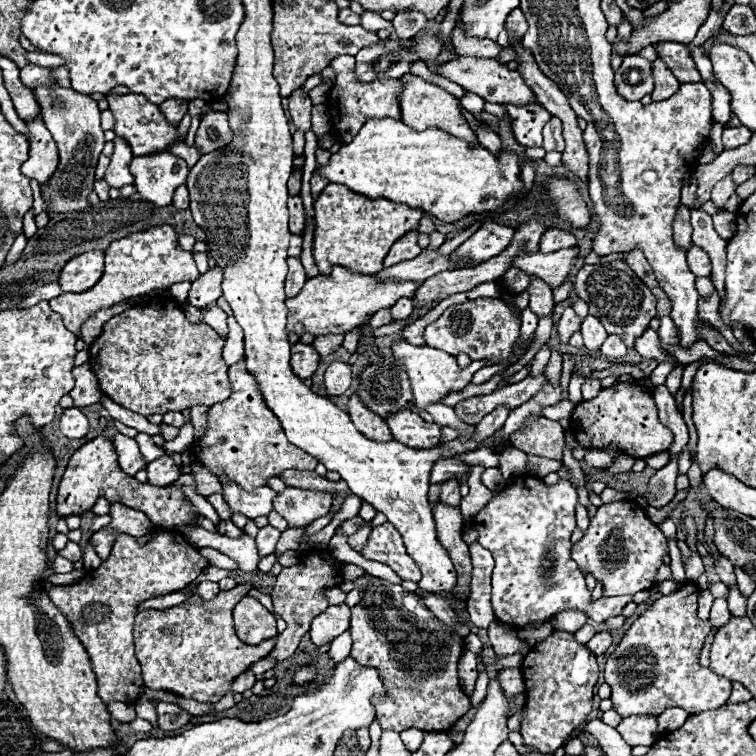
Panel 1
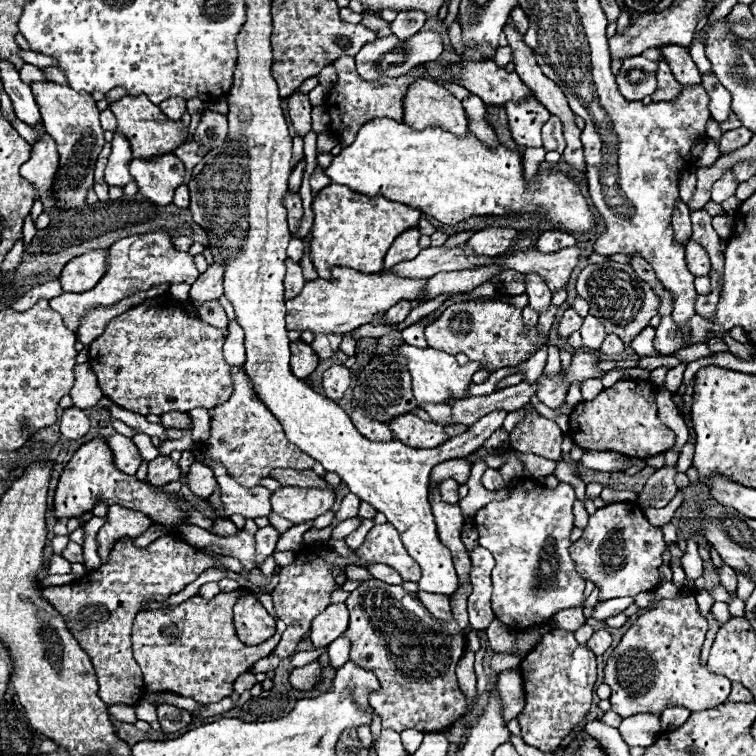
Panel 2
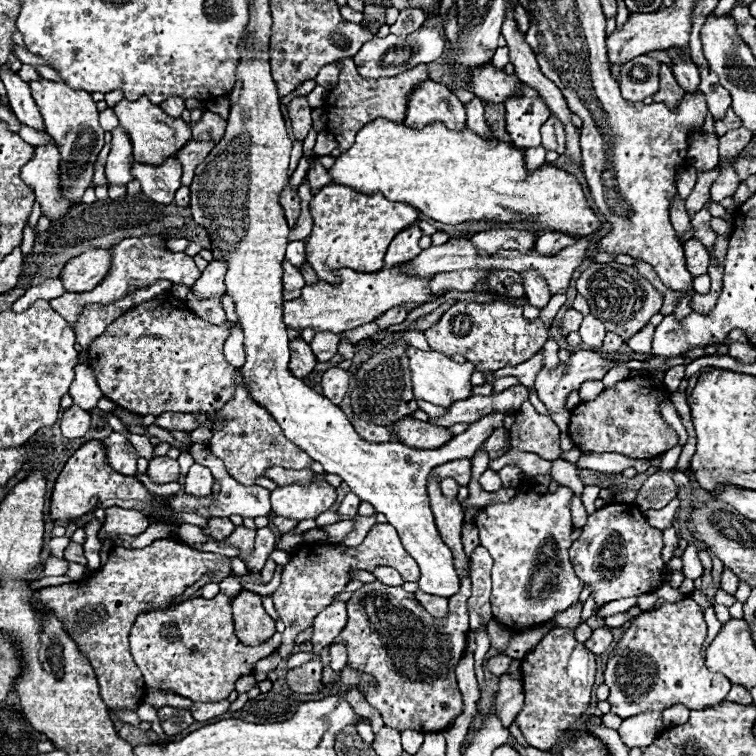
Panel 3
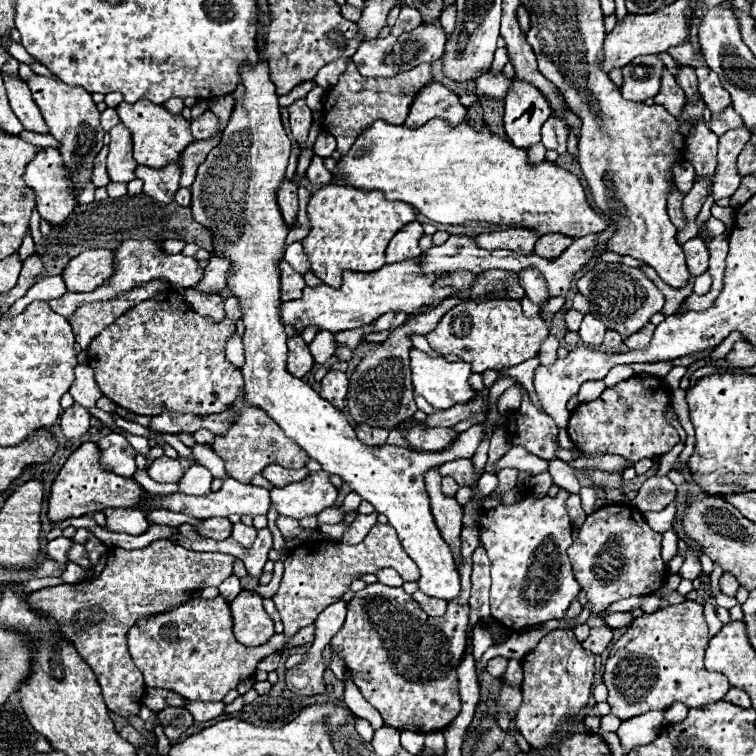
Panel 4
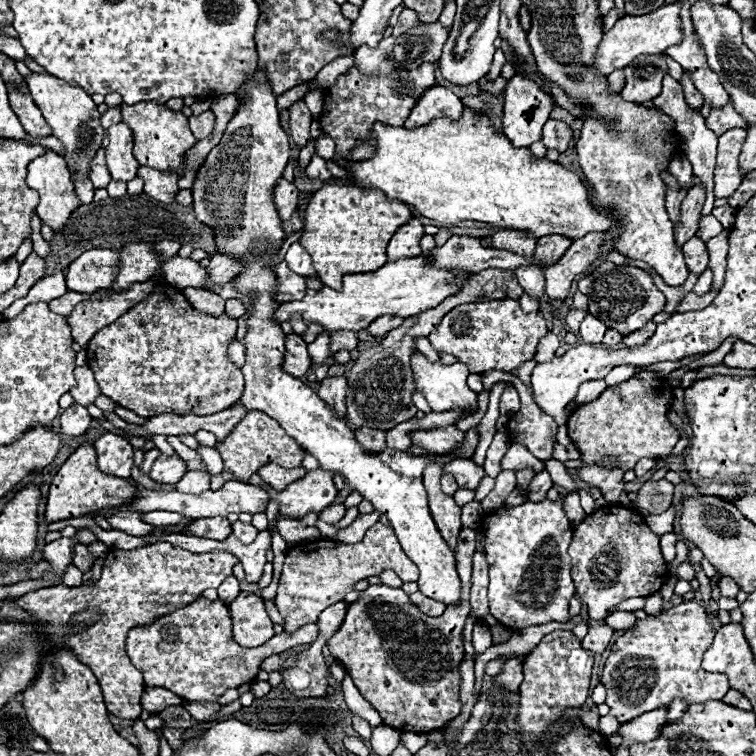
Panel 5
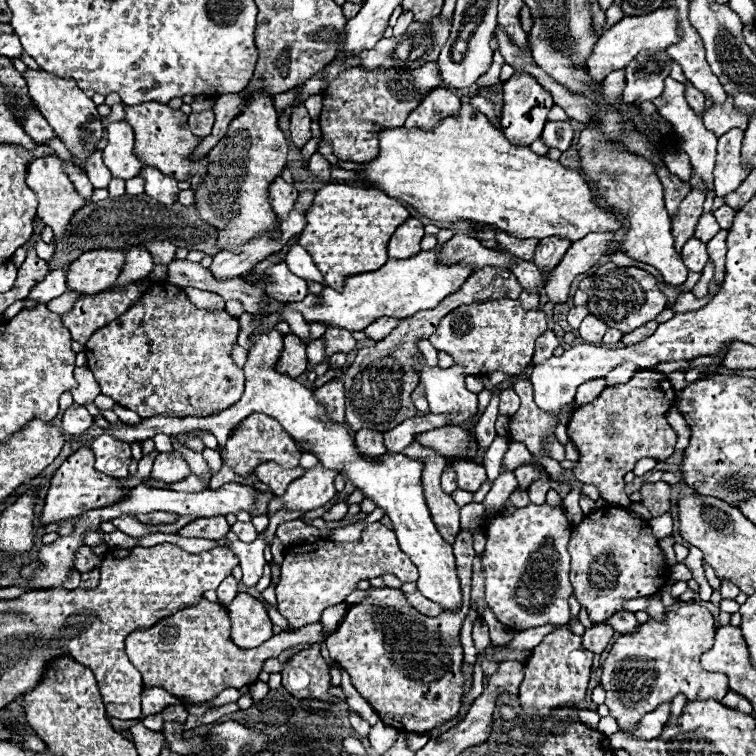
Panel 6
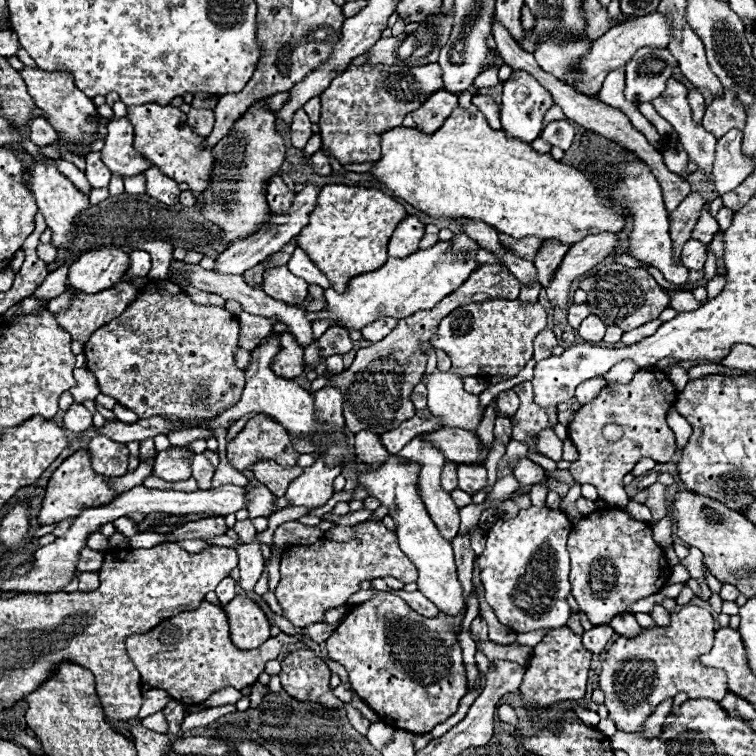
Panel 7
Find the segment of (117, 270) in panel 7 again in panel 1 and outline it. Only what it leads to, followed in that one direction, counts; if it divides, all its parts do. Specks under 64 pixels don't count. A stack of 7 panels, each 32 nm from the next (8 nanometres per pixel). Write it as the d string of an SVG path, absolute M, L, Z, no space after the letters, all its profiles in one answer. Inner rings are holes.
M88 250L70 258L58 278L62 292L86 292L104 272L104 250Z

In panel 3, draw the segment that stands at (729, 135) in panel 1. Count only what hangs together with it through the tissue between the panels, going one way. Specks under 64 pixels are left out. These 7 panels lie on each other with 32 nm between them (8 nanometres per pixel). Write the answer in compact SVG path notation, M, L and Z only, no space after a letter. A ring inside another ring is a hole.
M744 126L730 130L724 136L720 136L720 160L734 158L752 140L752 136L754 134L750 130L746 130Z

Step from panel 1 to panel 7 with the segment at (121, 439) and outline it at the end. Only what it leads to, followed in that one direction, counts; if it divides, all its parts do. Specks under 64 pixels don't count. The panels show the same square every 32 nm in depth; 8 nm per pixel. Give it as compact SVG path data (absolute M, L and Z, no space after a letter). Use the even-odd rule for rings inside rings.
M106 436L90 440L86 450L92 454L92 468L104 476L124 476L128 472L130 450L122 442L112 442Z

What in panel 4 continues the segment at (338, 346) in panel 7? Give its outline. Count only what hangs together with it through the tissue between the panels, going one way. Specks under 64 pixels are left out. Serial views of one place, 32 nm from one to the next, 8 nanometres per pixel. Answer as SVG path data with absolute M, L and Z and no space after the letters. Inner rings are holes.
M368 324L368 326L360 326L360 328L356 328L356 330L344 330L344 332L338 332L338 334L336 334L336 346L346 344L348 348L356 348L356 346L358 346L358 340L362 340L362 336L372 334L372 332L374 332L372 324Z

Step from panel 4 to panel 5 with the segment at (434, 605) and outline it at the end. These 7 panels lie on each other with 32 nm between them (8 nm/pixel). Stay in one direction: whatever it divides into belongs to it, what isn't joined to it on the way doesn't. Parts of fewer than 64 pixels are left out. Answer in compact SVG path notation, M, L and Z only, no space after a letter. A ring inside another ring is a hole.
M422 592L410 594L410 602L414 602L414 604L416 604L424 614L428 614L428 616L442 616L444 610L446 610L446 606L444 606L442 602L432 600L432 598L426 598Z

